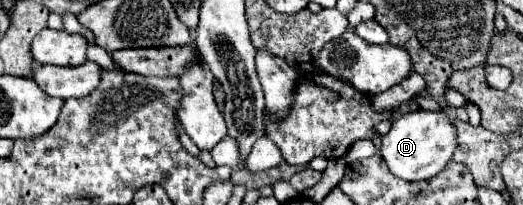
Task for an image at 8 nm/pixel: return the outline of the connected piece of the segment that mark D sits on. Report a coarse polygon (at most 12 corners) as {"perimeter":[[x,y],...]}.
{"perimeter":[[399,116],[379,154],[403,180],[427,180],[457,150],[449,116]]}

